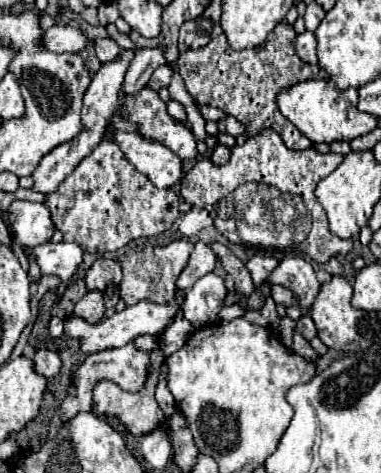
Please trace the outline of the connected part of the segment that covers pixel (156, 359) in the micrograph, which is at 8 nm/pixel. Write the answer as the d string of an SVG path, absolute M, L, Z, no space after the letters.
M148 335L148 337L138 337L138 339L136 339L136 347L148 351L148 353L150 353L150 361L152 361L152 363L150 363L150 371L148 371L148 381L146 381L144 389L138 391L138 393L128 393L128 391L122 391L122 389L120 389L116 383L112 383L112 381L100 381L100 383L96 385L96 389L94 389L94 407L92 407L92 411L94 411L96 415L112 415L112 417L120 419L130 433L134 433L134 435L144 435L144 433L154 431L154 429L166 419L164 413L162 413L162 409L158 407L158 403L156 403L156 399L154 399L154 387L156 387L156 381L158 381L160 363L164 361L164 353L162 353L162 349L160 349L160 345L158 345L158 337L150 337L150 335Z

